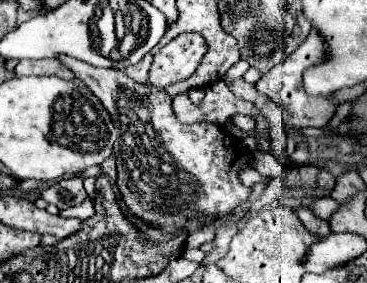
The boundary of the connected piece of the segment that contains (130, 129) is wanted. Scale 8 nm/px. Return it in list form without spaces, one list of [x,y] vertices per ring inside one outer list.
[[[179,34],[155,54],[147,84],[139,84],[123,70],[95,68],[65,54],[57,56],[103,102],[115,122],[119,132],[113,146],[117,156],[117,188],[127,210],[163,234],[177,234],[199,216],[217,220],[231,214],[253,192],[239,178],[251,166],[251,152],[237,138],[231,142],[227,130],[219,124],[179,122],[173,112],[173,98],[165,92],[167,86],[187,80],[197,72],[207,48],[207,40],[201,34]]]

